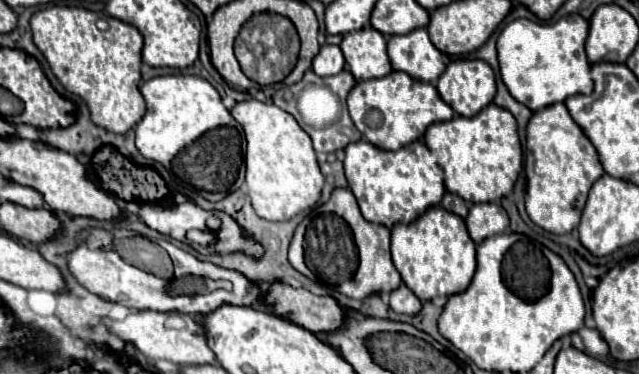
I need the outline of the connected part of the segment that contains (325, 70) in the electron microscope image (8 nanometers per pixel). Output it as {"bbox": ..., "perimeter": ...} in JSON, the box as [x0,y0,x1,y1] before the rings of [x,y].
{"bbox":[312,45,344,77],"perimeter":[[[322,45],[320,53],[314,57],[312,69],[318,77],[330,77],[344,69],[344,53],[338,45]]]}

